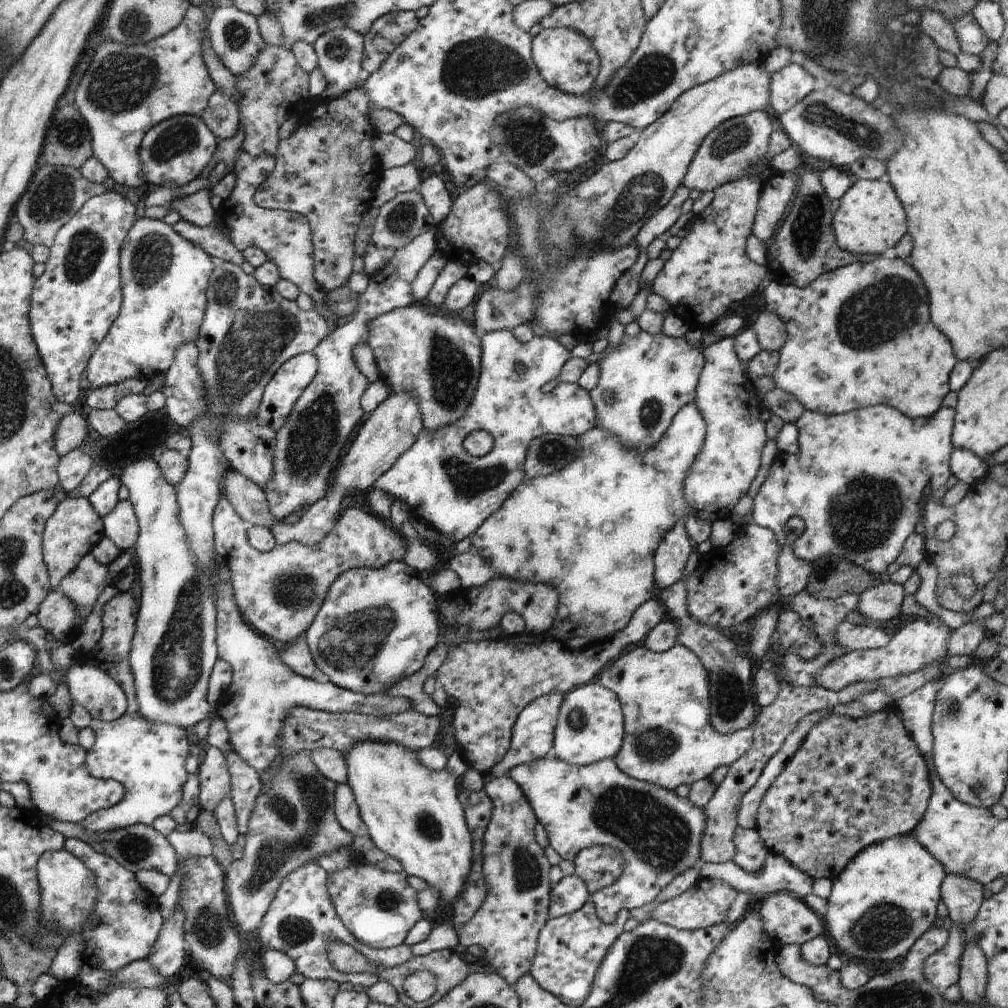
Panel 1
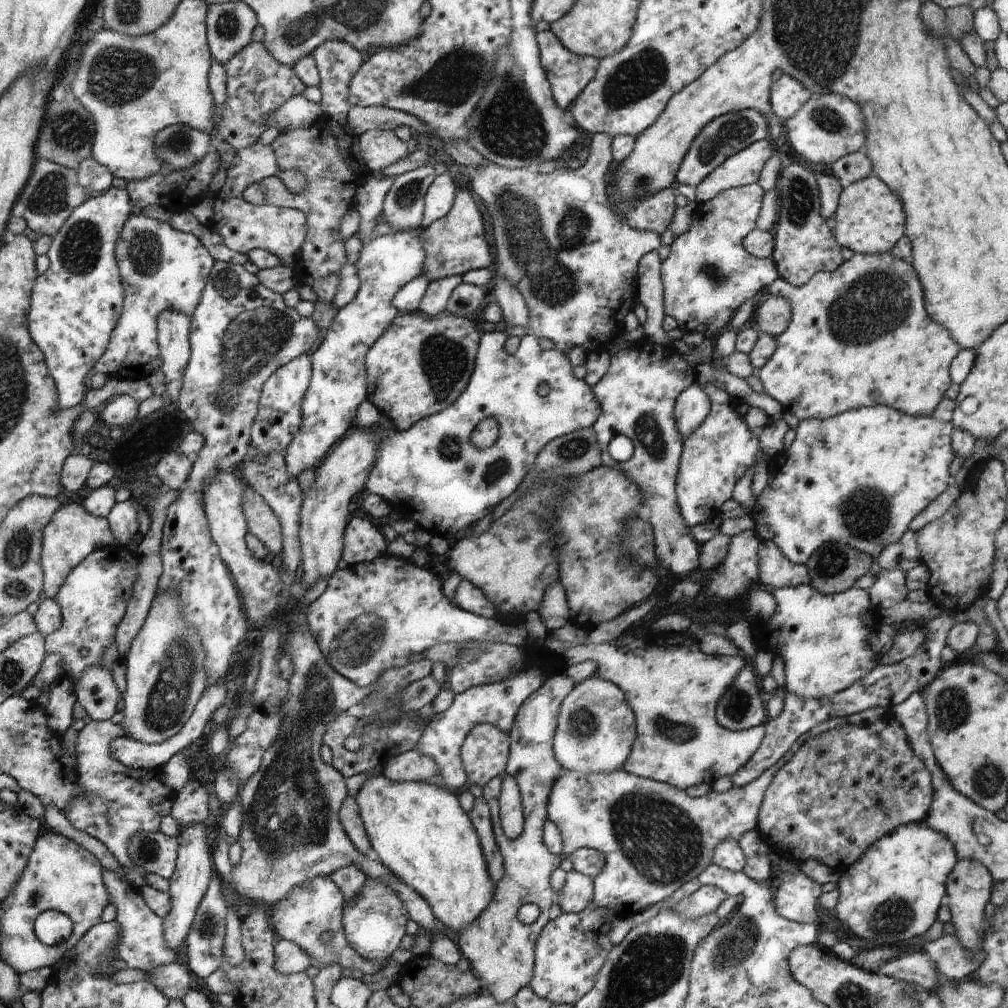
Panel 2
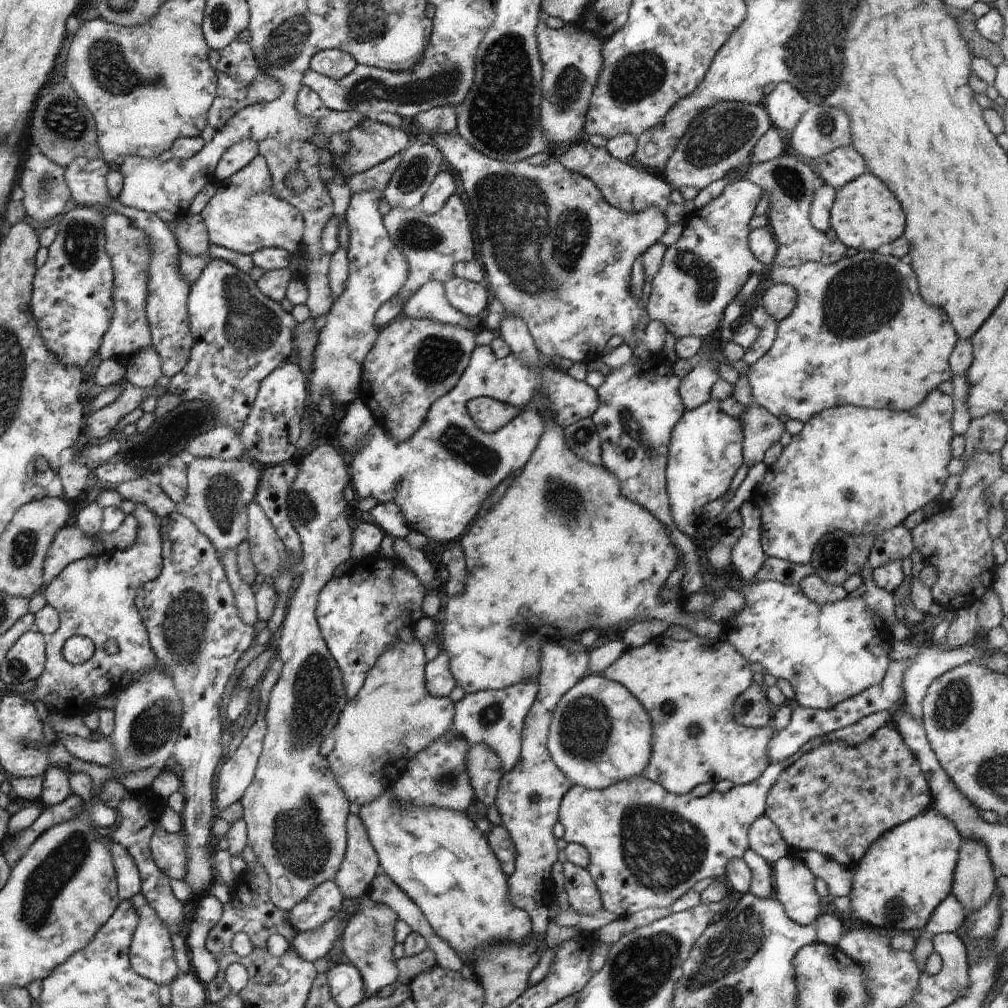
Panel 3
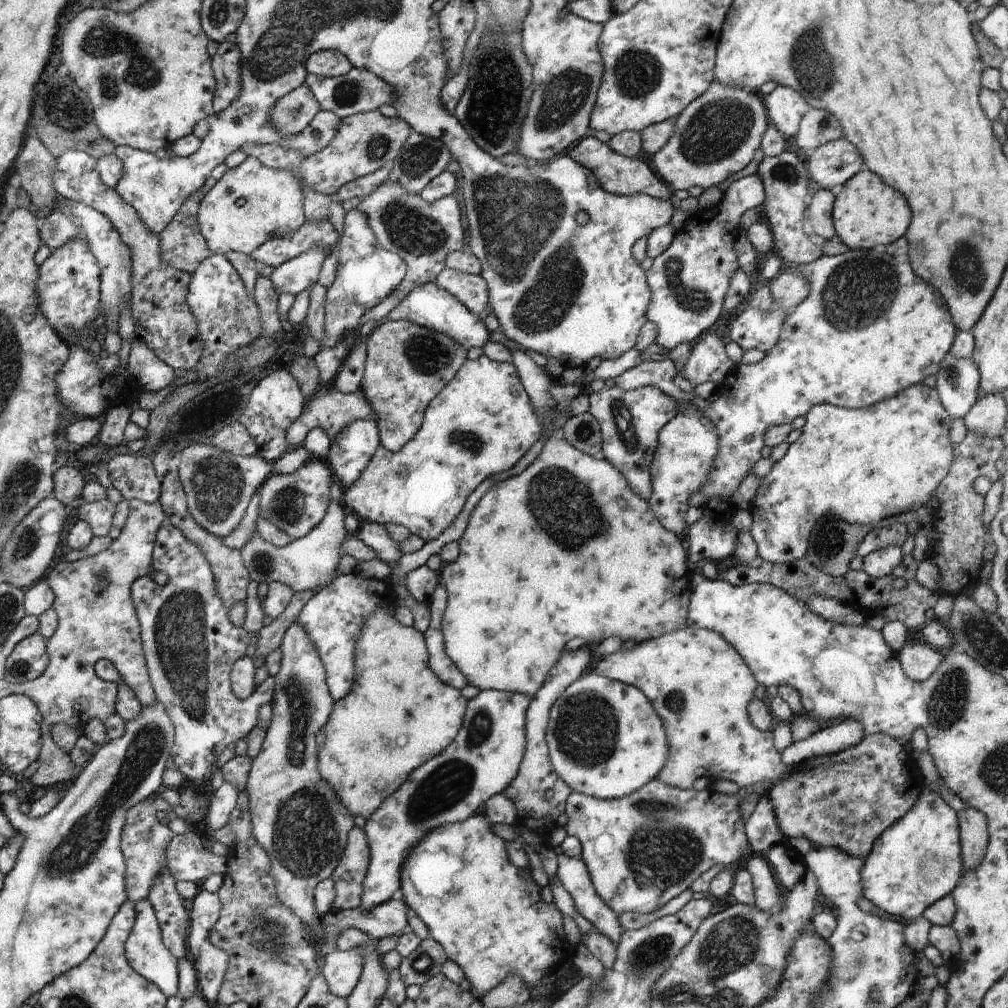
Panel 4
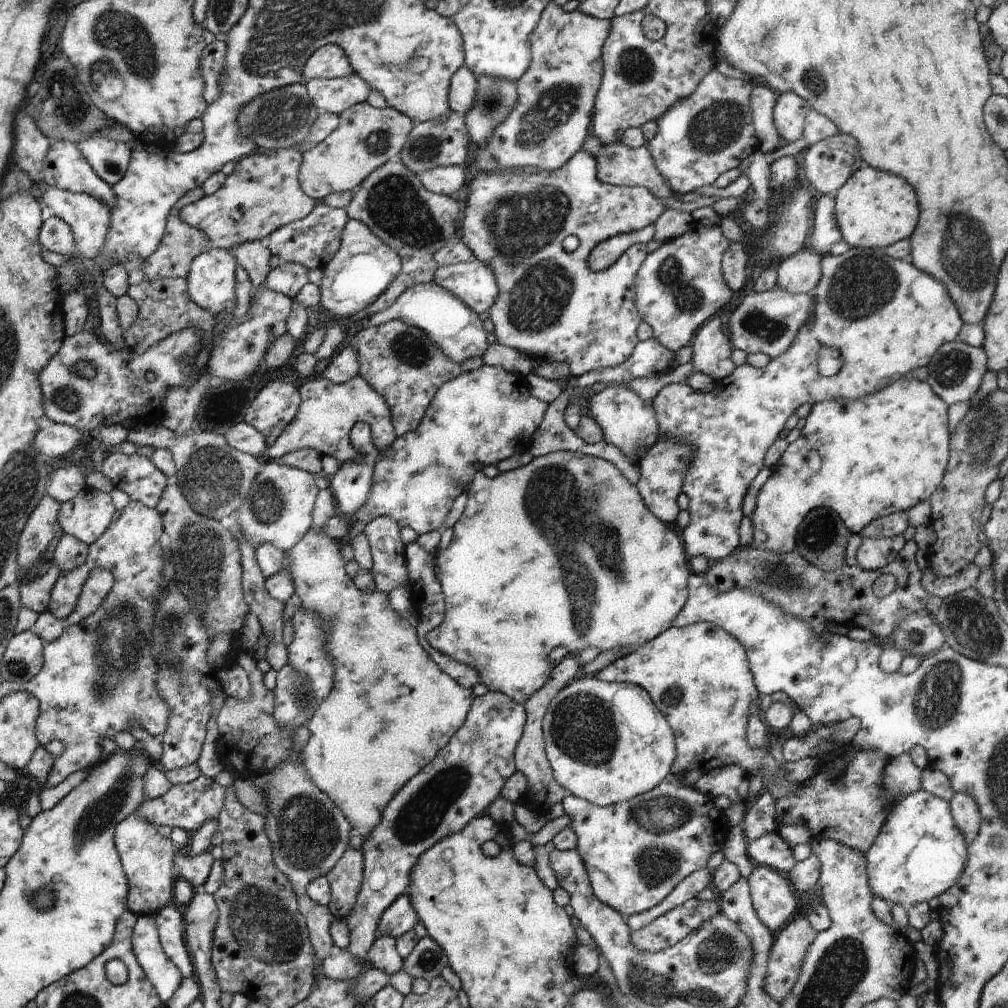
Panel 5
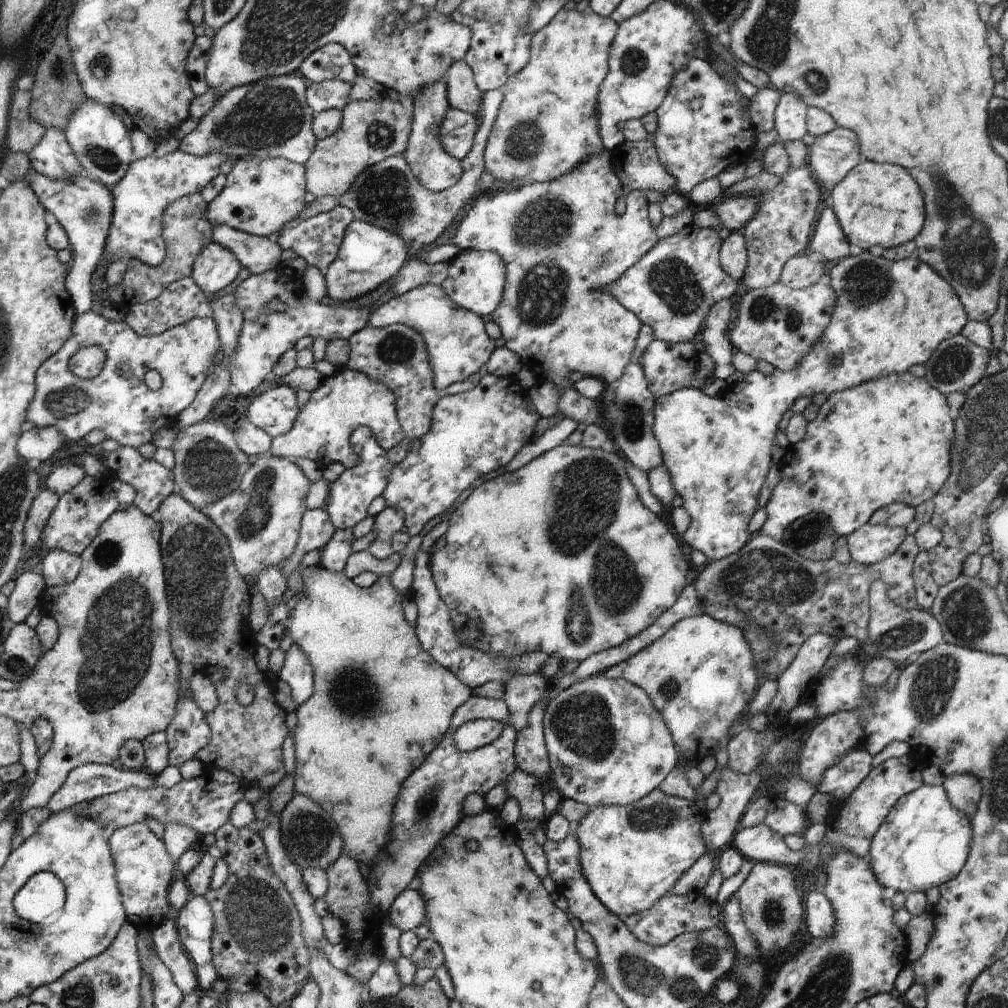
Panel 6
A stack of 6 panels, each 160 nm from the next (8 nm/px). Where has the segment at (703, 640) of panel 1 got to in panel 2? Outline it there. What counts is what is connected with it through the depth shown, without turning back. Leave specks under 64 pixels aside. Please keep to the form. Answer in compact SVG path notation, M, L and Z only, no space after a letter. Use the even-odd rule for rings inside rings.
M750 665L740 669L734 682L718 699L715 719L720 726L731 731L753 730L767 720L759 681Z

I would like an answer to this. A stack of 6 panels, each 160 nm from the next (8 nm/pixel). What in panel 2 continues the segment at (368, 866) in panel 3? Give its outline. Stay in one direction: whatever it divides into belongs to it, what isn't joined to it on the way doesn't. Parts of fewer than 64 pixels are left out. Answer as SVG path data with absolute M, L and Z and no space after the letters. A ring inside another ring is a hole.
M348 795L339 810L340 824L362 856L373 861L379 861L379 856L365 831L358 807L356 799Z

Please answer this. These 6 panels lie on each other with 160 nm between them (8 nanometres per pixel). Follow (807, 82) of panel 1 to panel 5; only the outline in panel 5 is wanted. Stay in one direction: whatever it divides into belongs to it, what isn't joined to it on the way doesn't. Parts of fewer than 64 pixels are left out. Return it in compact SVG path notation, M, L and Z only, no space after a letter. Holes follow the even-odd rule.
M779 93L773 108L773 121L784 143L802 138L804 121L812 110L808 101L796 93Z

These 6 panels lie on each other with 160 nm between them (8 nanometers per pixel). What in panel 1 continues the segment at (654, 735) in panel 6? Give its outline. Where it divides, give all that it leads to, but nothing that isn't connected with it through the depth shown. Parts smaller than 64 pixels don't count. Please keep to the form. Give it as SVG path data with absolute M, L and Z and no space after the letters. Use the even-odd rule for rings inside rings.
M596 682L578 686L563 696L564 702L554 730L552 754L572 766L590 766L616 758L624 740L624 718L618 696Z

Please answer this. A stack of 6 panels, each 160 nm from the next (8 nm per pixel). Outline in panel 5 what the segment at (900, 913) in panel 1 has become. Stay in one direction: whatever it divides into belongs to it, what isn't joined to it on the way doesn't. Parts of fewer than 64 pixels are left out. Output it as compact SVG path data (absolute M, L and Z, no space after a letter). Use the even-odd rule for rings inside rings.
M924 789L917 790L897 800L892 806L887 821L876 836L874 844L867 850L867 875L870 890L875 897L890 900L893 904L901 904L903 907L928 902L932 898L939 897L946 890L951 889L960 880L962 871L967 861L967 842L960 835L954 817L951 813L949 802L926 792ZM920 838L930 838L934 842L942 842L944 848L944 876L942 880L930 880L930 884L912 884L908 880L908 872L904 864L908 862L910 854L916 850Z

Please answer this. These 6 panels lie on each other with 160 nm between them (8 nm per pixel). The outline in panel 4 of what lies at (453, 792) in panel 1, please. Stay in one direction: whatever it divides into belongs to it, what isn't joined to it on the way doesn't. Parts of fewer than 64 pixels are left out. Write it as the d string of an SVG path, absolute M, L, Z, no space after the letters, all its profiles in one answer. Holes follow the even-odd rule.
M479 811L462 822L446 823L433 828L408 851L400 869L400 889L403 892L403 901L428 927L431 937L438 944L442 945L447 958L462 968L465 977L468 978L472 986L471 991L479 997L486 994L492 987L499 985L503 981L503 978L510 973L517 974L527 984L529 990L532 991L536 982L545 974L551 973L559 964L564 964L564 962L570 959L572 960L572 957L575 955L575 945L568 941L564 933L564 926L562 925L563 914L548 897L547 893L540 892L542 888L532 879L530 873L524 875L522 869L515 867L509 861L504 840L493 833L491 827L492 824Z

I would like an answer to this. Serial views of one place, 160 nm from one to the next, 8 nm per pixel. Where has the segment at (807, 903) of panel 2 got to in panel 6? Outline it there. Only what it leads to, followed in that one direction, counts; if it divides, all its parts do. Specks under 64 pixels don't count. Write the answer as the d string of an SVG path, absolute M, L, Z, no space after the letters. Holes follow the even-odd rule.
M764 823L749 829L738 829L733 836L732 846L736 847L746 860L755 860L758 863L798 866L802 859L806 859L817 867L820 860L819 845L804 846L801 850L793 851L777 832Z

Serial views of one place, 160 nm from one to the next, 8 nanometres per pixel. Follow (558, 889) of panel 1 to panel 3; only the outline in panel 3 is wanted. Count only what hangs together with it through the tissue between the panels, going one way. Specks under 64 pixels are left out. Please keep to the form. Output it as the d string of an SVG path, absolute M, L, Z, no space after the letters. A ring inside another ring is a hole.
M568 862L563 864L563 868L570 908L583 915L601 911L603 908L601 896L587 869Z

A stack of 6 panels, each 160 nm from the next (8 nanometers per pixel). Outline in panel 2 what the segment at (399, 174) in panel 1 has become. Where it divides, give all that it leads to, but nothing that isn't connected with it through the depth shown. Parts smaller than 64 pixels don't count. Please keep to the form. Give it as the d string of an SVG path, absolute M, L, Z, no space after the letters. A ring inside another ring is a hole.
M368 176L365 181L360 183L356 189L355 205L353 210L360 215L358 236L362 241L363 248L360 258L355 264L361 285L356 298L343 306L335 316L333 323L322 338L322 343L318 349L309 357L312 361L312 374L310 377L308 390L304 393L301 404L301 425L288 443L285 450L285 463L288 474L297 478L302 470L309 468L315 470L328 452L344 436L351 432L356 422L355 416L359 406L367 399L367 372L365 367L365 356L370 347L376 342L377 338L390 326L392 319L400 314L399 310L393 305L393 299L401 288L414 280L423 272L424 259L426 253L420 235L423 229L418 228L413 231L396 232L389 235L378 235L375 232L376 220L382 214L383 202L386 193L390 190L396 177L372 177Z

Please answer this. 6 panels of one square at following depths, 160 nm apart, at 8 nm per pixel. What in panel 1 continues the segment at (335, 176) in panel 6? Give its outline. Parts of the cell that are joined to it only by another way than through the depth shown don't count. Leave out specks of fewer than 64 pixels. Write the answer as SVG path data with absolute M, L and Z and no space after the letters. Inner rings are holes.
M377 133L372 140L372 150L374 150L382 170L405 166L417 155L412 144L400 140L393 133Z

